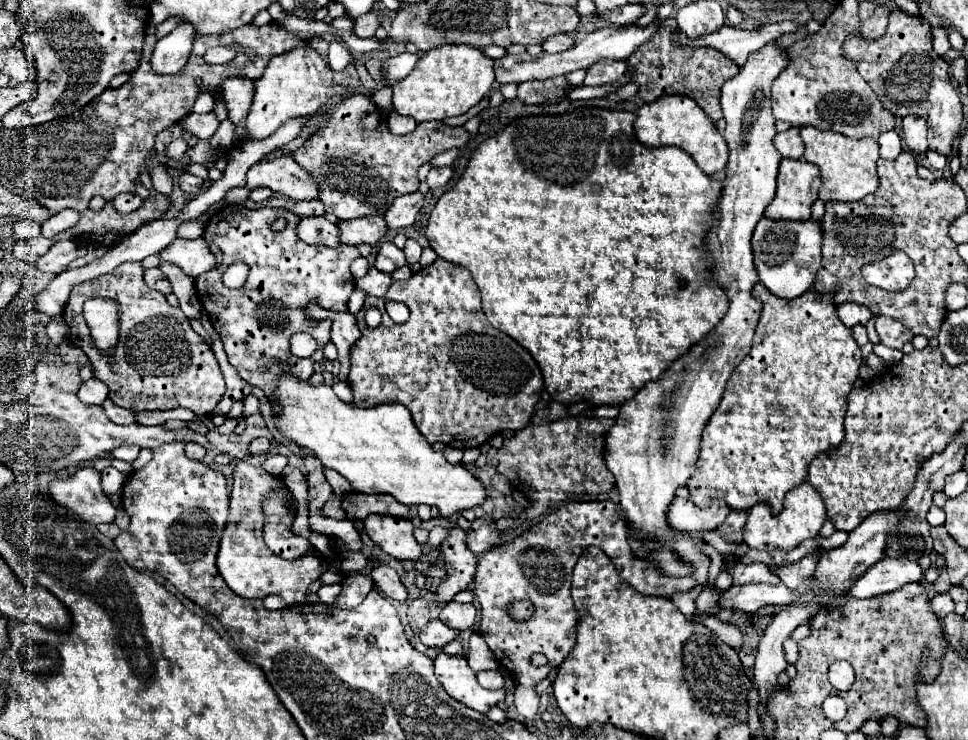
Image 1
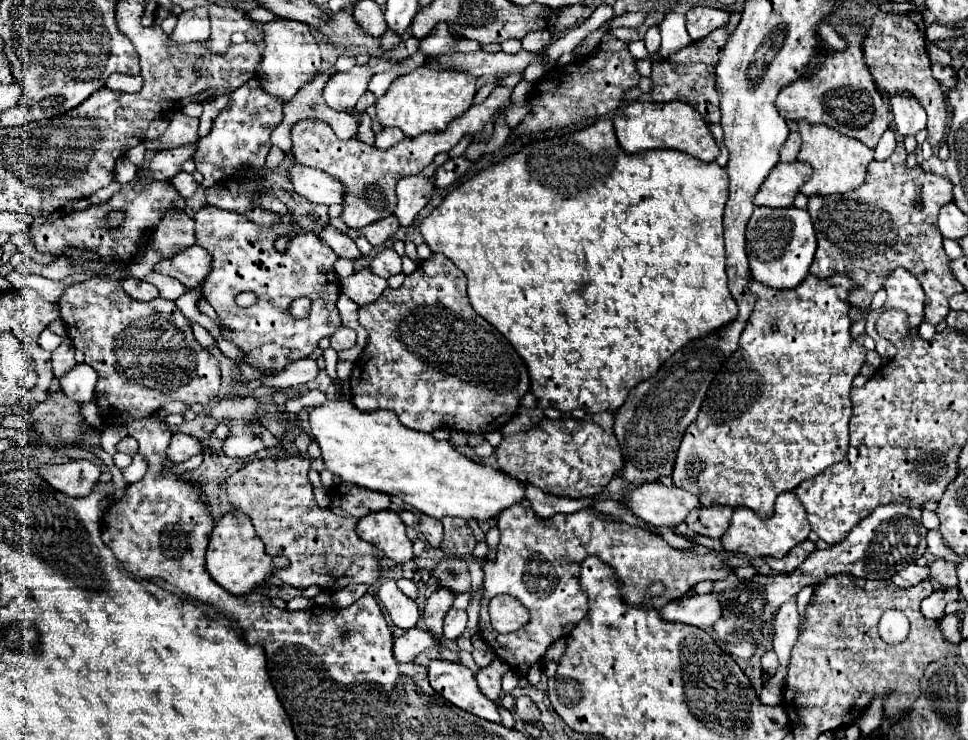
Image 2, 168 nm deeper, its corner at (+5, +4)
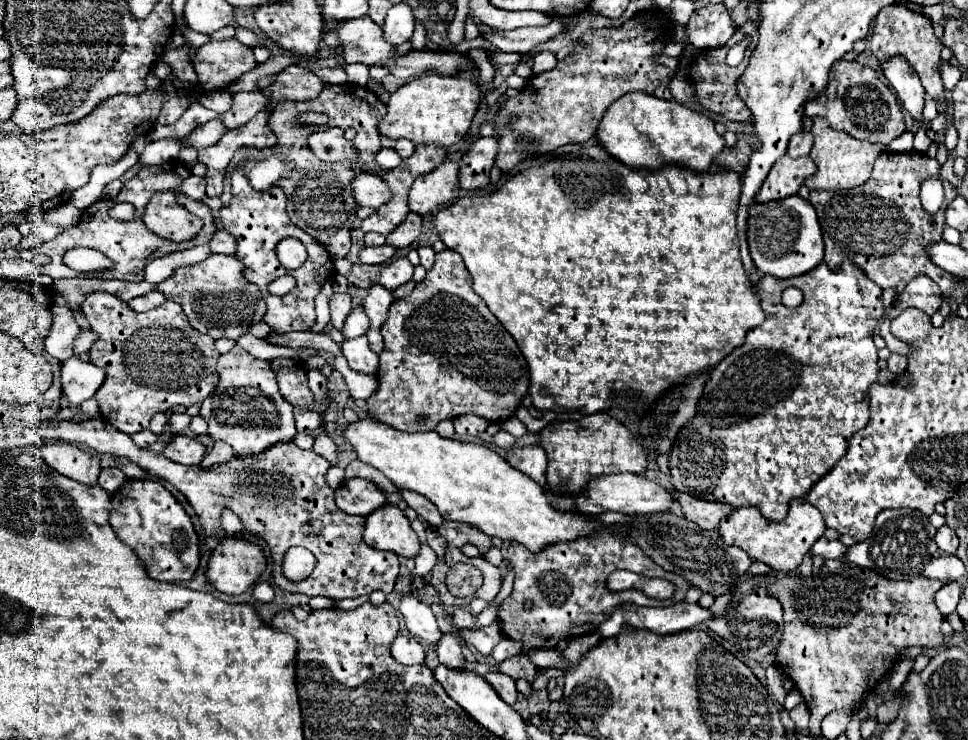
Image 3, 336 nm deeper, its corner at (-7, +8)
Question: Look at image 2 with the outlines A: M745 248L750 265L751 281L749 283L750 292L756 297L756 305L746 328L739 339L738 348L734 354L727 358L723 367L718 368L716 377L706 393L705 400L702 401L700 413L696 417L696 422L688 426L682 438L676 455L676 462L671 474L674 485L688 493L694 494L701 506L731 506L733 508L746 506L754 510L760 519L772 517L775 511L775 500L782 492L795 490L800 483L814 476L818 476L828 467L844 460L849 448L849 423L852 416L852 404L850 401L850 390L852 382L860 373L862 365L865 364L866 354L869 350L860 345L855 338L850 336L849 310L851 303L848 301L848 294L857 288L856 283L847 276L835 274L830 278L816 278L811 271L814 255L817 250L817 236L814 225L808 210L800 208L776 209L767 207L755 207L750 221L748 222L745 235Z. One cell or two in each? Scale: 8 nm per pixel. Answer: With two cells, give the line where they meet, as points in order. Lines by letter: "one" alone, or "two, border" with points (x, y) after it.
A: two, border (808, 273), (806, 277), (791, 289), (773, 289), (756, 279), (751, 279)

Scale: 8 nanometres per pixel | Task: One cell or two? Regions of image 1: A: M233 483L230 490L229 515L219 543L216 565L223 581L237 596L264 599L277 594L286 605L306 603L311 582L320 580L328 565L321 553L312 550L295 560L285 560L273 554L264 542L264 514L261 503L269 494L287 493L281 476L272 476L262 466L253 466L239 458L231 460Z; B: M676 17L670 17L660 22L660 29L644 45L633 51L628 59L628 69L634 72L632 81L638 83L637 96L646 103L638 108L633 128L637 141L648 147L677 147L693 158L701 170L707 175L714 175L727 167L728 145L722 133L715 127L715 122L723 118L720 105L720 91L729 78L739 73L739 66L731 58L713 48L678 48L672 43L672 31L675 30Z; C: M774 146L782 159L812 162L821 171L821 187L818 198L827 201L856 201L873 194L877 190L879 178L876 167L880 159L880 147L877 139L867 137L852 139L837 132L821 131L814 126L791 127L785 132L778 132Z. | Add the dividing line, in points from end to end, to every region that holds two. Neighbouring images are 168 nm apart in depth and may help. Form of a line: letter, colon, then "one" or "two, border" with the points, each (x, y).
A: one
B: two, border (646, 103), (664, 95), (679, 94), (687, 96), (714, 123)
C: two, border (799, 128), (799, 135), (803, 144), (802, 158)

